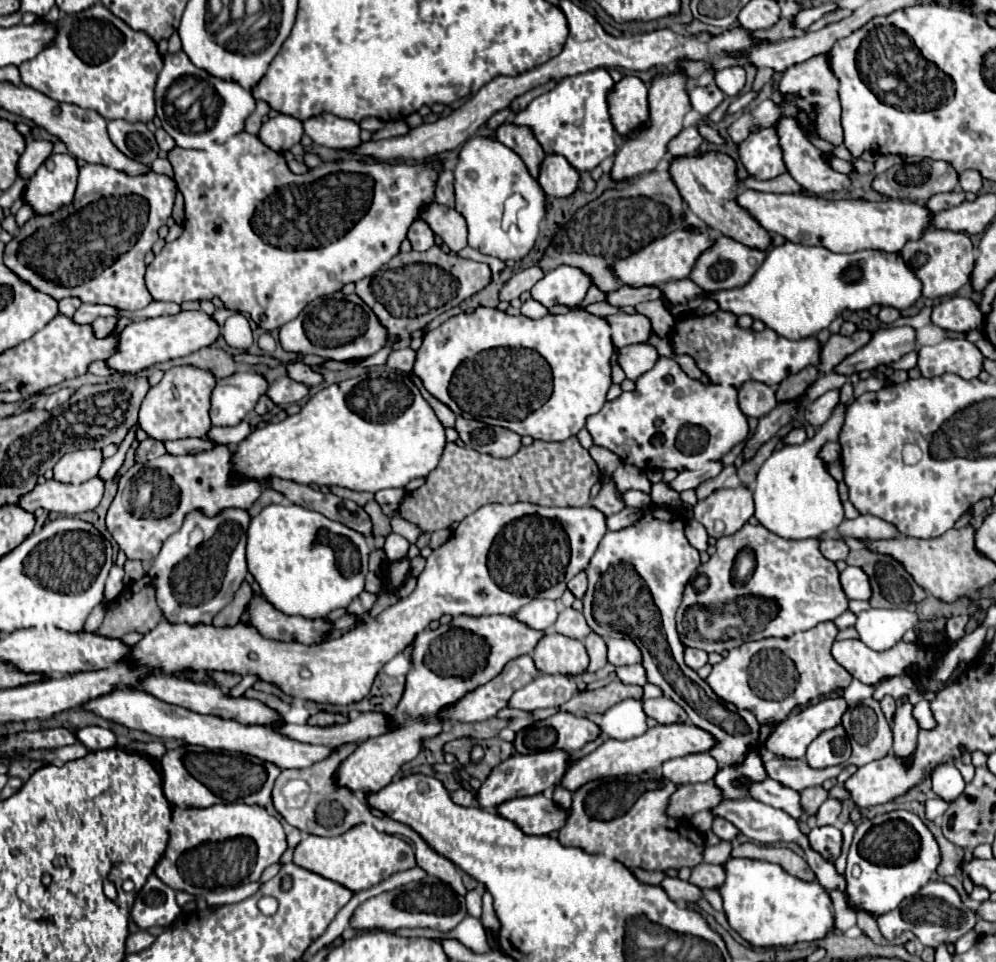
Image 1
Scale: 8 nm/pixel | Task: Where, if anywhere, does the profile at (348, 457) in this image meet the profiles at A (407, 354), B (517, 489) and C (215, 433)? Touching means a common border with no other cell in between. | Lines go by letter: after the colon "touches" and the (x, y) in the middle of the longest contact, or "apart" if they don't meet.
A: touches (393, 370)
B: touches (439, 460)
C: touches (242, 440)

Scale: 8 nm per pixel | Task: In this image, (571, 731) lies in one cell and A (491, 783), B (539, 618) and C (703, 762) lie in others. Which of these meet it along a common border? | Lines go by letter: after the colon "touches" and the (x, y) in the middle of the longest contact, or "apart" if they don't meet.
A: touches (560, 749)
B: apart
C: apart

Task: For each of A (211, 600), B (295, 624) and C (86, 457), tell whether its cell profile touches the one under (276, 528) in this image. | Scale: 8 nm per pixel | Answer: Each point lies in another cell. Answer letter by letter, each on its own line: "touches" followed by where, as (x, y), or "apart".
A: touches (246, 544)
B: touches (287, 613)
C: apart

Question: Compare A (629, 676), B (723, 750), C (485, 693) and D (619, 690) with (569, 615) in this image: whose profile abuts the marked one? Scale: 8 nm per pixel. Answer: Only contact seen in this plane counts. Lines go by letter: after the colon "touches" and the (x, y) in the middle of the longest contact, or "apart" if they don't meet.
A: apart
B: touches (586, 621)
C: apart
D: apart

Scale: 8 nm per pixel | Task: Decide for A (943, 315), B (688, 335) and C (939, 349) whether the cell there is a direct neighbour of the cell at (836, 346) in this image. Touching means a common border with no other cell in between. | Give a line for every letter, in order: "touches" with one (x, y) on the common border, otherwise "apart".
A: apart
B: touches (820, 355)
C: apart

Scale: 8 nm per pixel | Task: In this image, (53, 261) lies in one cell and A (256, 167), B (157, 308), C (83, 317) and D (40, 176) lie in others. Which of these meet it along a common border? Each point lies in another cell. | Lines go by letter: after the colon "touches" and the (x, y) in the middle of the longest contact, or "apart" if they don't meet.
A: touches (145, 285)
B: touches (143, 307)
C: touches (100, 304)
D: touches (67, 203)

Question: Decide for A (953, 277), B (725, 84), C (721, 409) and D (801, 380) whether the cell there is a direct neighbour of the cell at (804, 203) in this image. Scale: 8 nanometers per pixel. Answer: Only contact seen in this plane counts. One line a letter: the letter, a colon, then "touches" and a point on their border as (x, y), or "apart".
A: touches (913, 239)
B: apart
C: apart
D: apart

